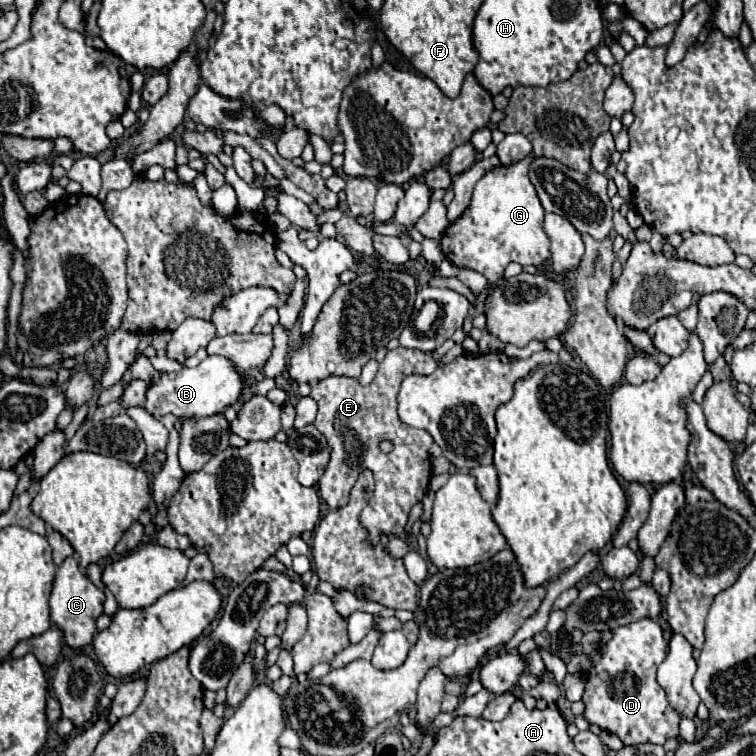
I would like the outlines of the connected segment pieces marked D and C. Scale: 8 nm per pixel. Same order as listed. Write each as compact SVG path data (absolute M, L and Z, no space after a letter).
M652 618L616 628L598 662L584 674L586 690L582 702L586 710L582 716L590 724L616 734L624 744L664 744L668 738L678 736L680 714L670 706L666 692L656 682L656 670L666 658L666 648L662 628Z
M68 556L56 568L56 580L50 594L50 618L52 624L64 630L64 642L70 648L80 650L92 642L96 634L96 618L102 614L102 604L104 604L104 592L96 588L84 572L80 572L78 560L74 556Z

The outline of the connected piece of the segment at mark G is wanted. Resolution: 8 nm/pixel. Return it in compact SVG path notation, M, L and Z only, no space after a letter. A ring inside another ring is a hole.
M532 156L510 166L498 166L478 180L468 210L446 228L440 240L444 256L454 266L478 270L488 282L500 282L510 262L540 266L550 258L550 238L542 230L544 210L528 178L530 162Z

